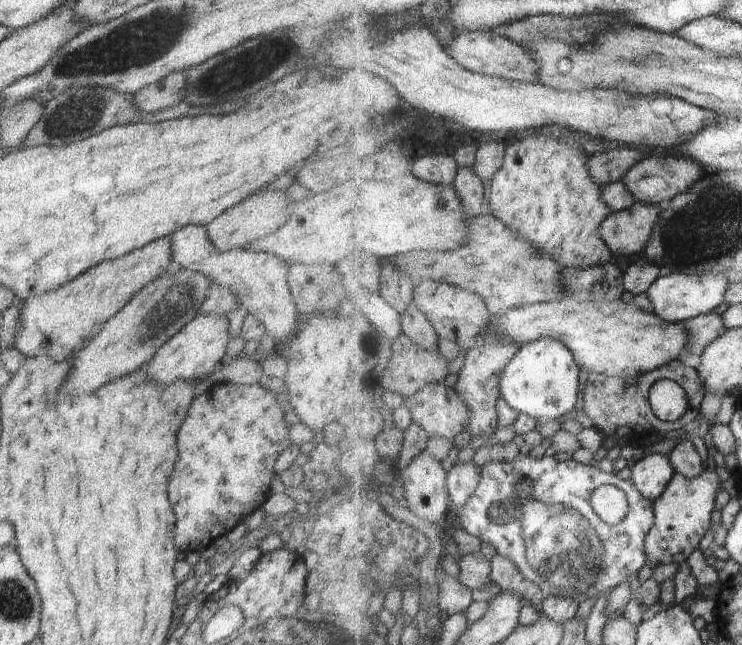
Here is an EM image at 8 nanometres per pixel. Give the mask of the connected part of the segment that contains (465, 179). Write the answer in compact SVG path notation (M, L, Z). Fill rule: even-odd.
M475 166L459 170L455 190L461 199L465 214L470 218L487 213L485 183L477 174Z

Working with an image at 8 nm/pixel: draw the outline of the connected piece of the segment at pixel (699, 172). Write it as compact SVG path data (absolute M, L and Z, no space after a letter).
M652 156L638 162L622 180L633 196L641 203L648 205L666 205L680 194L689 192L707 174L706 168L696 163L690 157L676 158L676 156Z

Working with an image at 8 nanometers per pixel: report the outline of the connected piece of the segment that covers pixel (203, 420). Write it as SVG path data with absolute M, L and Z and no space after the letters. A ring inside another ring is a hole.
M219 383L206 391L205 394L198 396L198 398L194 399L190 404L187 416L176 434L178 442L178 460L176 460L176 464L174 464L174 472L172 472L170 482L168 482L168 498L170 498L170 504L172 504L172 508L174 508L174 512L176 512L176 540L174 540L174 542L176 542L176 546L178 546L182 552L184 552L184 550L194 552L192 556L197 556L200 553L209 553L213 542L218 536L226 536L231 529L243 523L244 519L253 511L260 509L269 498L270 482L272 482L274 467L278 462L280 454L285 449L293 448L292 440L289 438L289 423L285 421L286 413L277 404L274 389L275 387L268 390L260 384L245 386L235 383ZM215 519L221 520L220 526L216 528L209 525L209 523Z

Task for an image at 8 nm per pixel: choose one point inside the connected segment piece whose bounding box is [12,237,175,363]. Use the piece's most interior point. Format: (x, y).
(53, 325)

